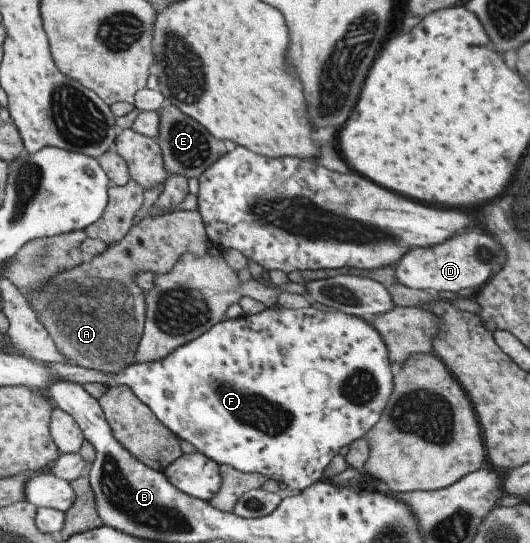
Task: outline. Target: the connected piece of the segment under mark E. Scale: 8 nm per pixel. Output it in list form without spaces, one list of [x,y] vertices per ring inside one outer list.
[[[171,104],[169,107],[161,108],[158,112],[161,116],[158,141],[163,150],[168,172],[199,179],[219,158],[229,152],[222,140],[216,138],[197,120],[182,112],[181,108]]]

